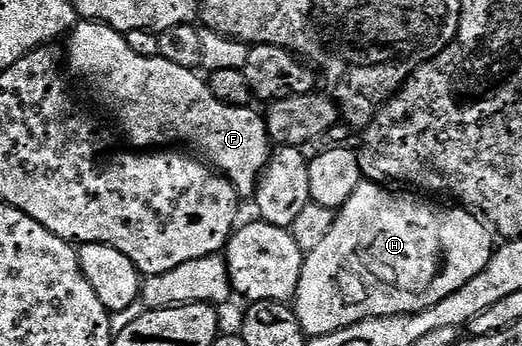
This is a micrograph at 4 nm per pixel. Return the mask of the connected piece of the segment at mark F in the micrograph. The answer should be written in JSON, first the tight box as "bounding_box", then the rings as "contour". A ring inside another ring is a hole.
{"bounding_box":[65,21,269,196],"contour":[[[94,21],[76,22],[74,26],[70,28],[69,36],[70,35],[71,40],[69,40],[67,43],[67,59],[65,55],[65,63],[69,68],[70,74],[72,76],[75,74],[79,79],[84,79],[84,81],[87,82],[93,90],[95,90],[96,97],[99,98],[100,101],[103,102],[113,114],[115,114],[115,119],[117,122],[119,122],[120,129],[127,134],[127,139],[129,142],[131,142],[128,144],[130,144],[132,148],[163,149],[168,145],[183,145],[179,143],[188,143],[189,146],[196,147],[196,149],[200,151],[198,154],[202,156],[202,158],[206,160],[206,162],[210,164],[214,170],[220,172],[223,178],[227,179],[228,182],[235,187],[240,196],[250,196],[252,192],[254,192],[259,181],[259,176],[262,175],[263,169],[266,166],[269,158],[269,150],[267,151],[267,147],[269,148],[267,128],[265,126],[264,116],[260,114],[260,112],[258,115],[257,112],[251,111],[252,108],[250,106],[234,107],[228,103],[217,101],[217,97],[213,97],[211,88],[207,86],[206,82],[204,82],[202,78],[198,79],[198,77],[195,76],[196,72],[190,67],[173,65],[173,61],[165,61],[164,59],[160,59],[158,57],[141,57],[137,53],[133,53],[133,49],[129,49],[129,45],[127,44],[126,34],[124,34],[122,31],[114,31],[112,27],[107,26],[105,23],[97,23]]]}

